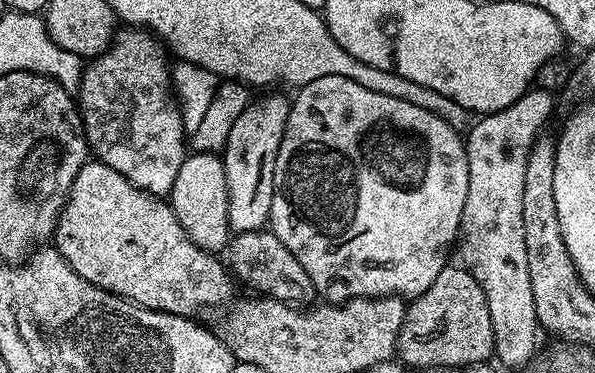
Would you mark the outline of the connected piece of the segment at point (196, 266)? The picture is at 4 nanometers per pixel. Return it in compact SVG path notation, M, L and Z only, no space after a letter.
M88 161L80 173L76 173L76 181L72 181L72 189L66 196L66 206L58 214L52 243L84 281L153 311L198 317L201 311L225 308L235 298L236 283L227 264L190 240L188 233L180 229L180 221L176 221L176 213L165 198L149 195L132 185L132 181L116 173L112 165Z

